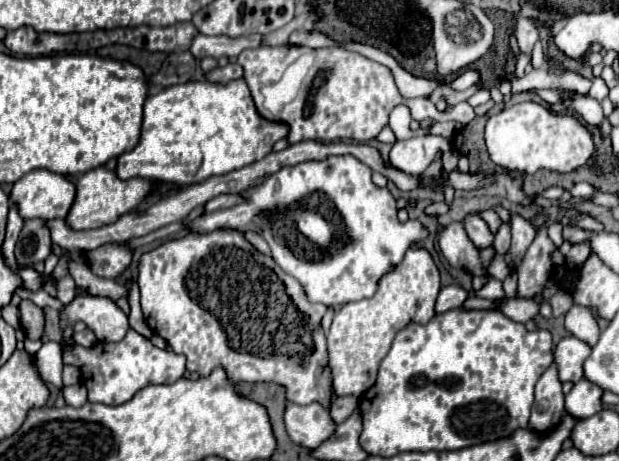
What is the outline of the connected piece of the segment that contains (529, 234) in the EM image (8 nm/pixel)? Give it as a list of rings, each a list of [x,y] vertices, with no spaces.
[[[511,214],[511,236],[513,236],[513,240],[511,240],[511,248],[505,254],[505,260],[509,264],[517,266],[521,262],[525,250],[529,248],[531,240],[535,238],[535,228],[519,214]]]

